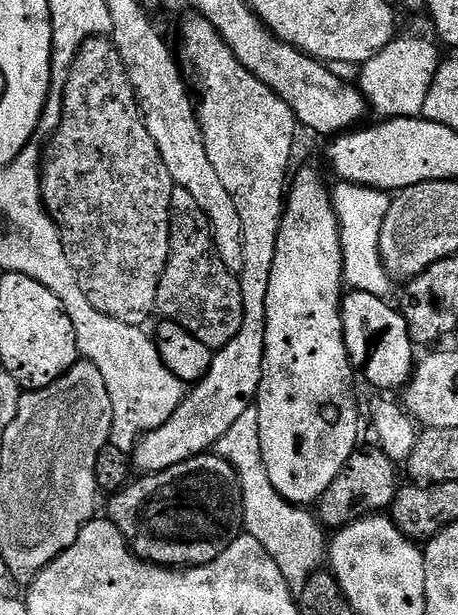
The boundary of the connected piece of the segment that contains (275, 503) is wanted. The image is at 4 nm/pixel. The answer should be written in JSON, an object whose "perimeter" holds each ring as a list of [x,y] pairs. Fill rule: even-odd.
{"perimeter":[[[249,408],[242,412],[230,432],[226,432],[226,436],[222,436],[216,443],[214,450],[232,464],[236,475],[240,477],[247,537],[258,540],[258,544],[262,544],[262,548],[270,552],[274,564],[282,568],[282,576],[286,576],[288,585],[293,591],[299,592],[325,561],[326,530],[311,509],[287,502],[285,498],[278,496],[274,484],[270,484],[270,476],[266,476],[266,464],[262,460],[262,440],[255,409]]]}

